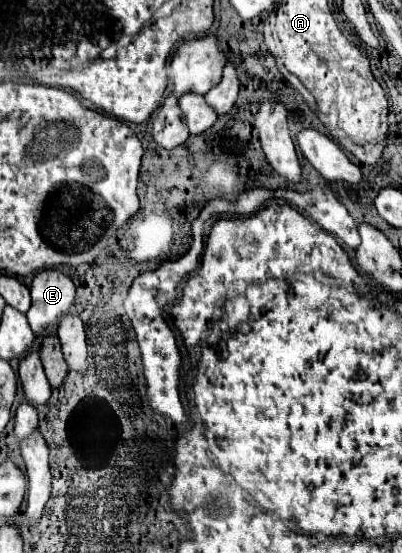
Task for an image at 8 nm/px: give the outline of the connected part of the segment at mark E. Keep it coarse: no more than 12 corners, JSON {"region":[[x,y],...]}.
{"region":[[61,271],[35,275],[29,325],[45,337],[71,313],[75,285]]}

